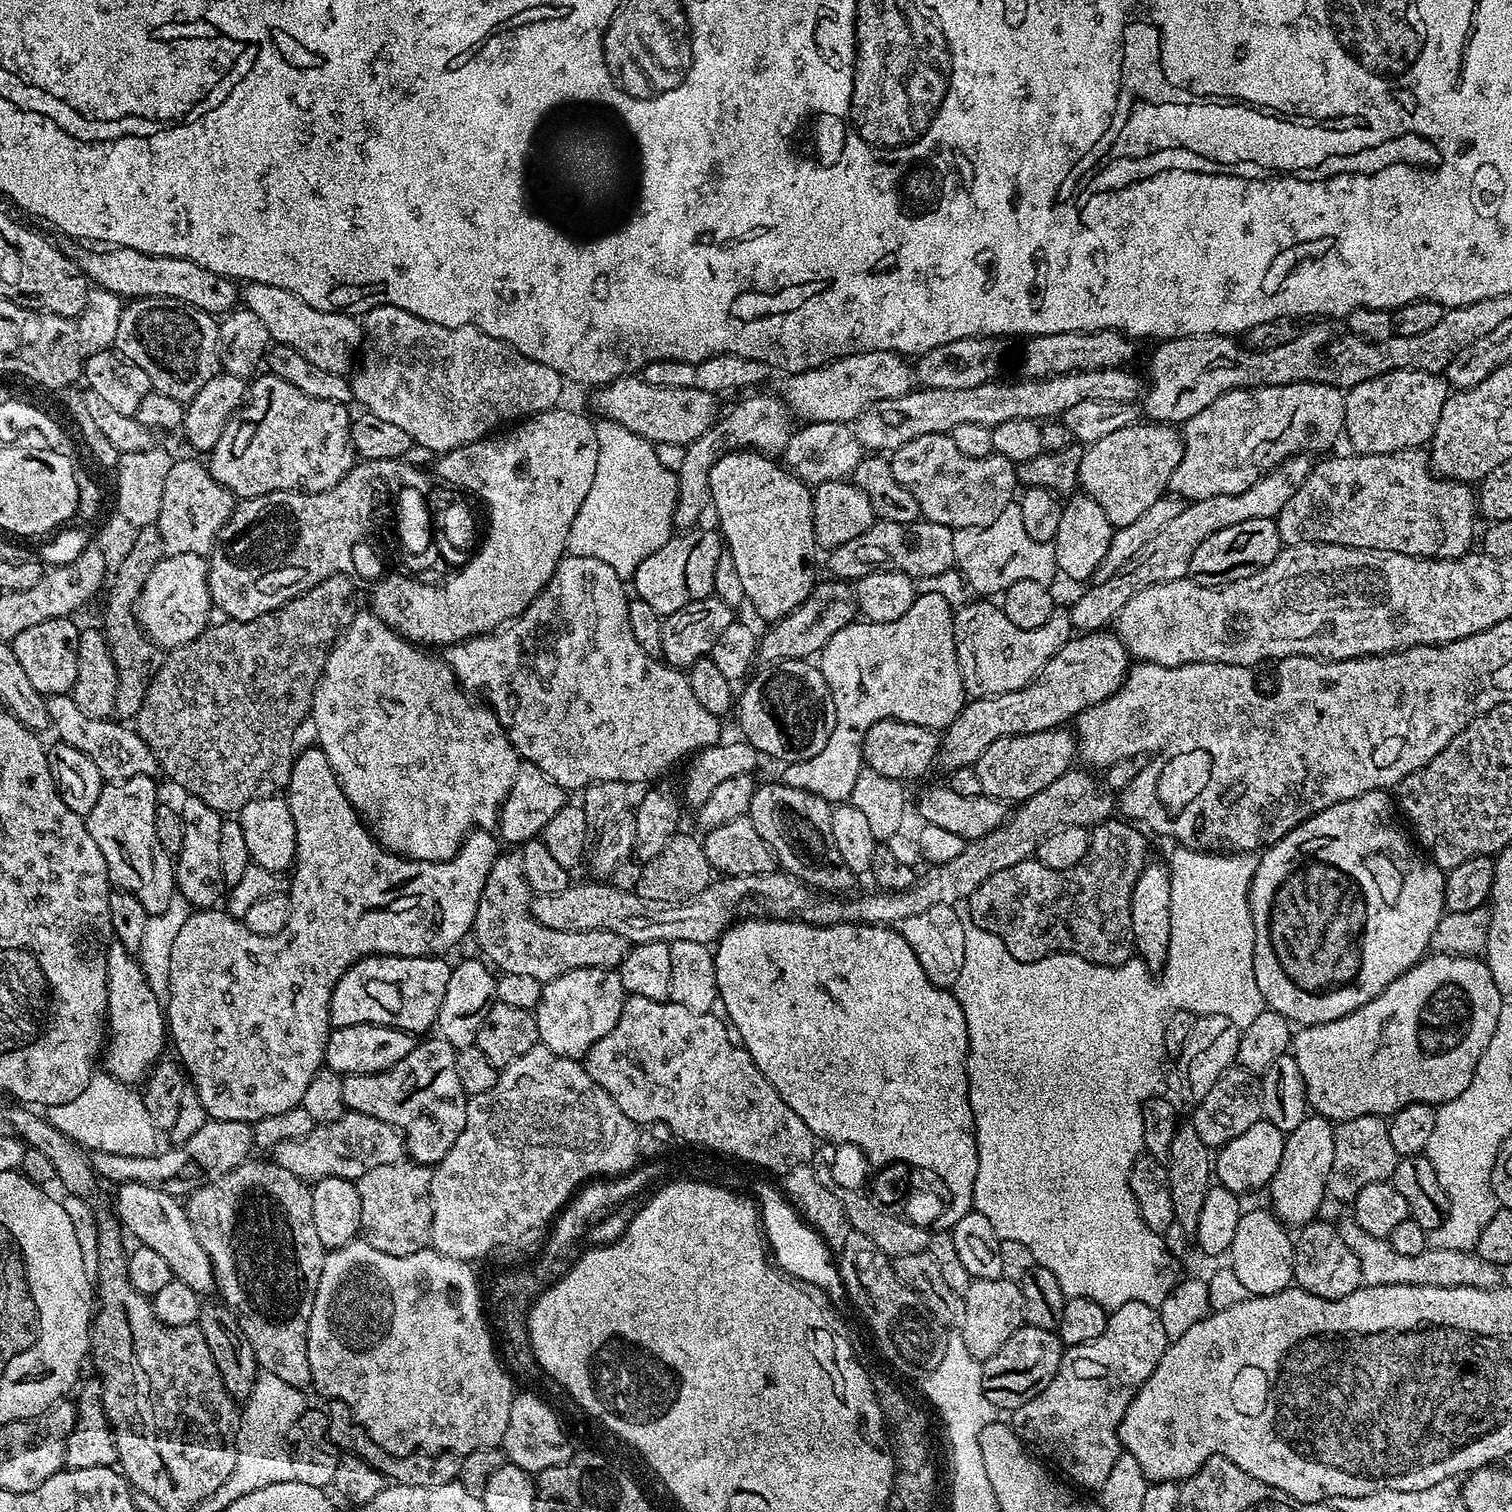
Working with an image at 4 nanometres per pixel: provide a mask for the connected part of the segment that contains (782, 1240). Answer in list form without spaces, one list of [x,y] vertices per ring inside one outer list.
[[[758,1182],[754,1186],[754,1194],[760,1213],[761,1229],[777,1267],[793,1279],[804,1280],[820,1288],[829,1300],[833,1302],[840,1301],[840,1298],[842,1300],[845,1291],[839,1265],[824,1239],[801,1219],[799,1212],[777,1185],[774,1187],[768,1182]]]

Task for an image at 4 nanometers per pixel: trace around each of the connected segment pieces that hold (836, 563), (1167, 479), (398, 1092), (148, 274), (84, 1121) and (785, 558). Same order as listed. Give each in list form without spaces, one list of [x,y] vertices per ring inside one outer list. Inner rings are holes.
[[[923,518],[909,524],[877,519],[870,530],[866,530],[866,534],[858,534],[858,538],[842,542],[842,546],[831,549],[827,556],[828,568],[832,571],[829,573],[845,582],[861,580],[867,572],[875,572],[877,568],[898,570],[917,581],[953,571],[957,567],[953,529]]]
[[[1155,422],[1131,424],[1084,448],[1080,488],[1102,508],[1113,529],[1130,526],[1130,522],[1135,522],[1169,491],[1172,475],[1174,470],[1178,470],[1183,453],[1184,437],[1173,425]]]
[[[428,1038],[419,1041],[414,1050],[390,1070],[374,1075],[345,1076],[342,1082],[343,1102],[349,1111],[364,1113],[394,1125],[402,1131],[406,1144],[416,1140],[416,1136],[428,1136],[428,1132],[420,1132],[420,1128],[424,1128],[424,1124],[436,1124],[436,1116],[432,1116],[432,1112],[440,1112],[440,1108],[444,1108],[444,1100],[436,1096],[436,1060],[428,1060]]]
[[[105,247],[100,252],[84,252],[78,256],[81,272],[95,287],[104,288],[121,298],[165,296],[186,302],[203,312],[227,314],[237,307],[237,281],[214,274],[186,258],[151,256],[129,248]]]
[[[107,1072],[93,1073],[82,1094],[70,1103],[48,1108],[46,1118],[60,1133],[77,1144],[102,1142],[100,1148],[103,1152],[144,1157],[153,1155],[158,1148],[158,1130],[150,1120],[143,1097],[131,1085],[122,1083]]]
[[[755,450],[727,451],[710,470],[708,495],[720,519],[718,531],[734,558],[747,603],[764,622],[790,614],[818,583],[812,493],[783,463]]]

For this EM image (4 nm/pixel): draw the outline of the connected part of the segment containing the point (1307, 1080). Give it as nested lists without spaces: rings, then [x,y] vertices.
[[[1429,955],[1419,964],[1415,964],[1409,972],[1403,972],[1394,982],[1390,982],[1390,986],[1386,986],[1386,990],[1382,990],[1382,994],[1378,994],[1370,1002],[1366,1002],[1366,1006],[1346,1014],[1340,1020],[1301,1027],[1293,1035],[1290,1055],[1298,1062],[1298,1070],[1302,1070],[1309,1109],[1315,1115],[1339,1122],[1350,1118],[1362,1118],[1363,1116],[1391,1118],[1398,1110],[1402,1110],[1402,1106],[1410,1106],[1411,1104],[1439,1106],[1445,1104],[1447,1100],[1458,1098],[1458,1094],[1462,1094],[1462,1090],[1466,1090],[1466,1086],[1470,1086],[1470,1078],[1474,1078],[1478,1058],[1482,1058],[1482,1050],[1486,1050],[1486,1046],[1490,1046],[1490,1038],[1494,1038],[1494,1026],[1498,1026],[1498,1014],[1504,1003],[1498,986],[1494,986],[1494,978],[1483,959],[1471,956]]]

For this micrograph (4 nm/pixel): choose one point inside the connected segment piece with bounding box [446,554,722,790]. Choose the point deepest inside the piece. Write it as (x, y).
(577, 696)

